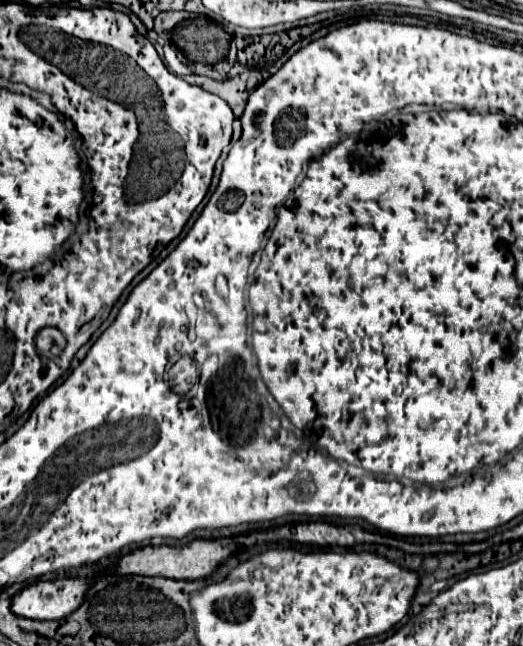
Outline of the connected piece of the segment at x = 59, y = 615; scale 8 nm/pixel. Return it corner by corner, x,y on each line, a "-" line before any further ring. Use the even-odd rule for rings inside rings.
56,579
56,581
36,581
26,585
12,597
10,611
18,617
34,621
64,619
74,613
88,593
92,583
86,579

